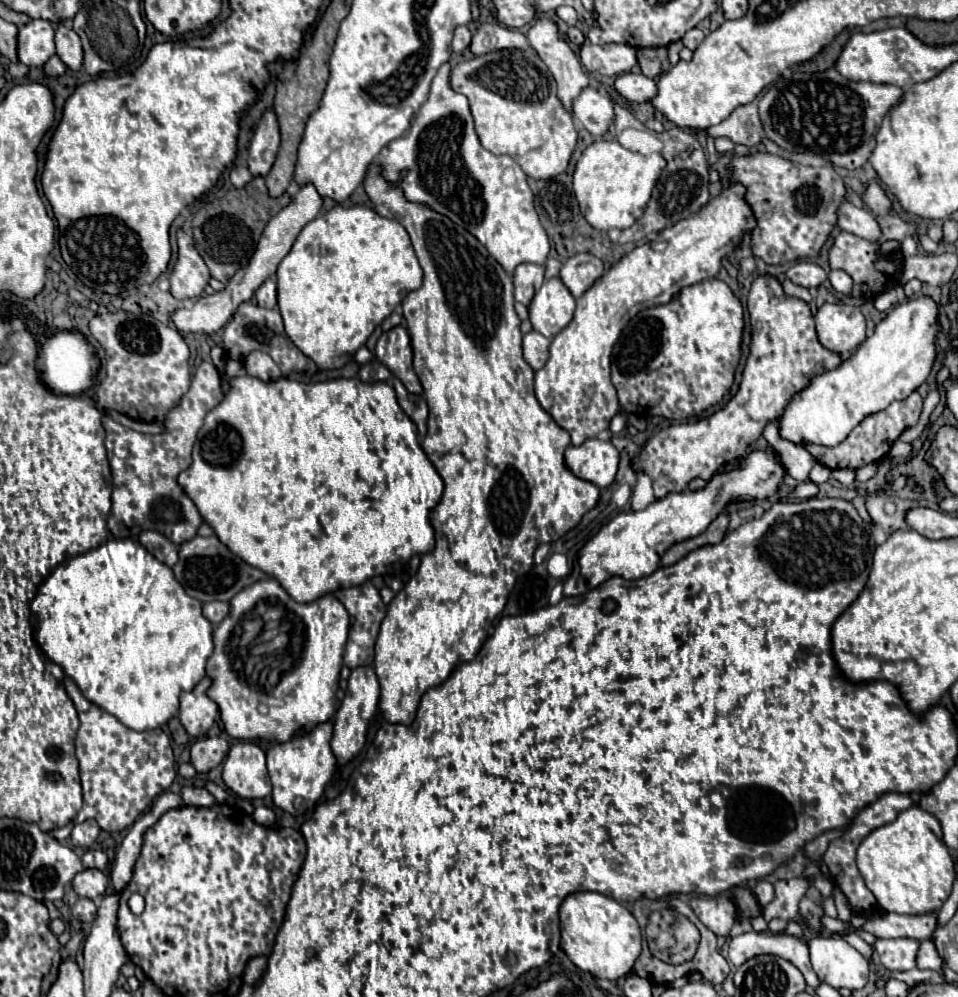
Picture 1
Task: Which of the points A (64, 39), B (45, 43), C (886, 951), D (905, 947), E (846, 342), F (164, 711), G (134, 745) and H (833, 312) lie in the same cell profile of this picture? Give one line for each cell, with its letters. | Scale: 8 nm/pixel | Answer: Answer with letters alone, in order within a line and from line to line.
A
B
C D
E H
F
G

